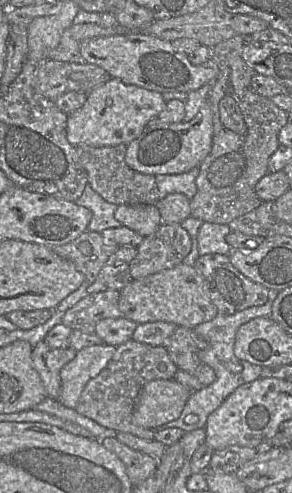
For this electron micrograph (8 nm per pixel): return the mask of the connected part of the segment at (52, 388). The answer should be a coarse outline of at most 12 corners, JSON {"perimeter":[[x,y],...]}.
{"perimeter":[[42,340],[32,362],[47,398],[59,399],[61,369],[72,348],[51,349]]}

